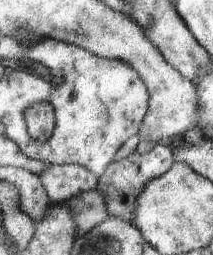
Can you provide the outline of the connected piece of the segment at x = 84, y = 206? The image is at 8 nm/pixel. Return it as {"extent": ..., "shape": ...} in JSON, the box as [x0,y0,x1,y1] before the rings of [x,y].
{"extent":[69,189,110,237],"shape":[[[100,189],[82,192],[78,198],[70,200],[69,204],[72,206],[72,210],[78,214],[78,228],[80,228],[78,234],[80,237],[110,217],[106,196],[100,192]]]}

